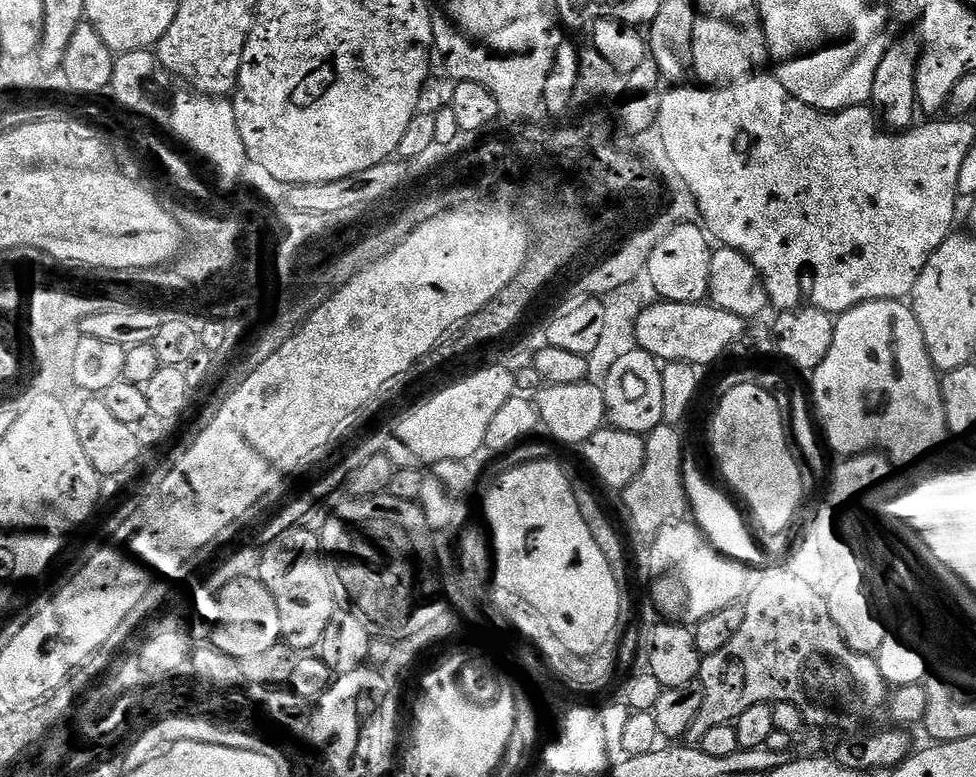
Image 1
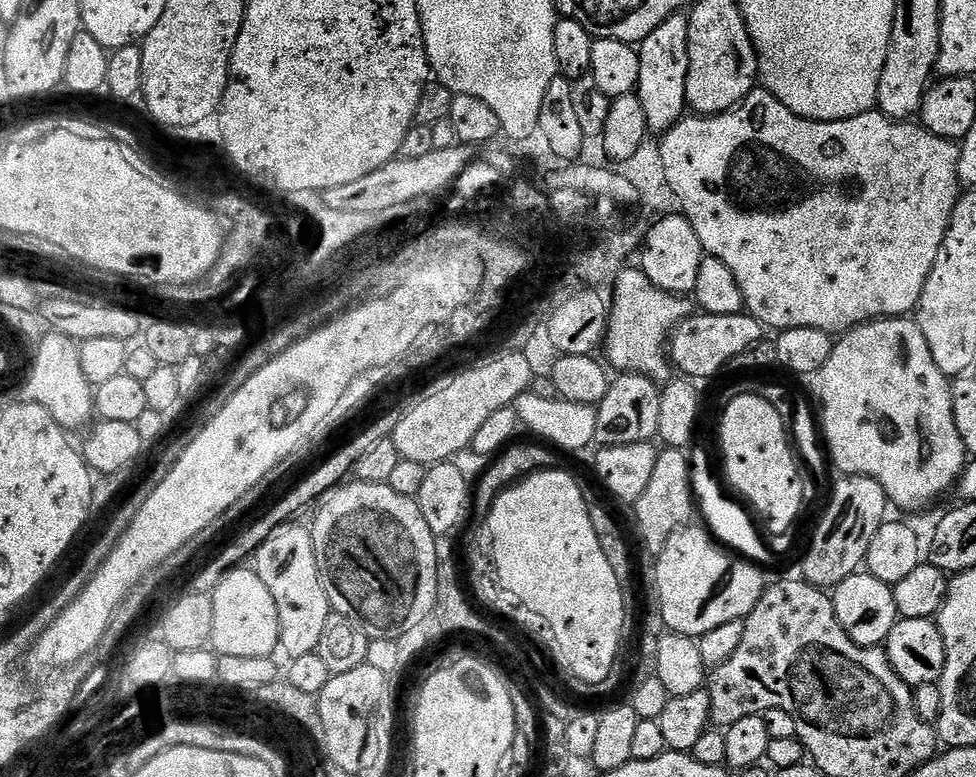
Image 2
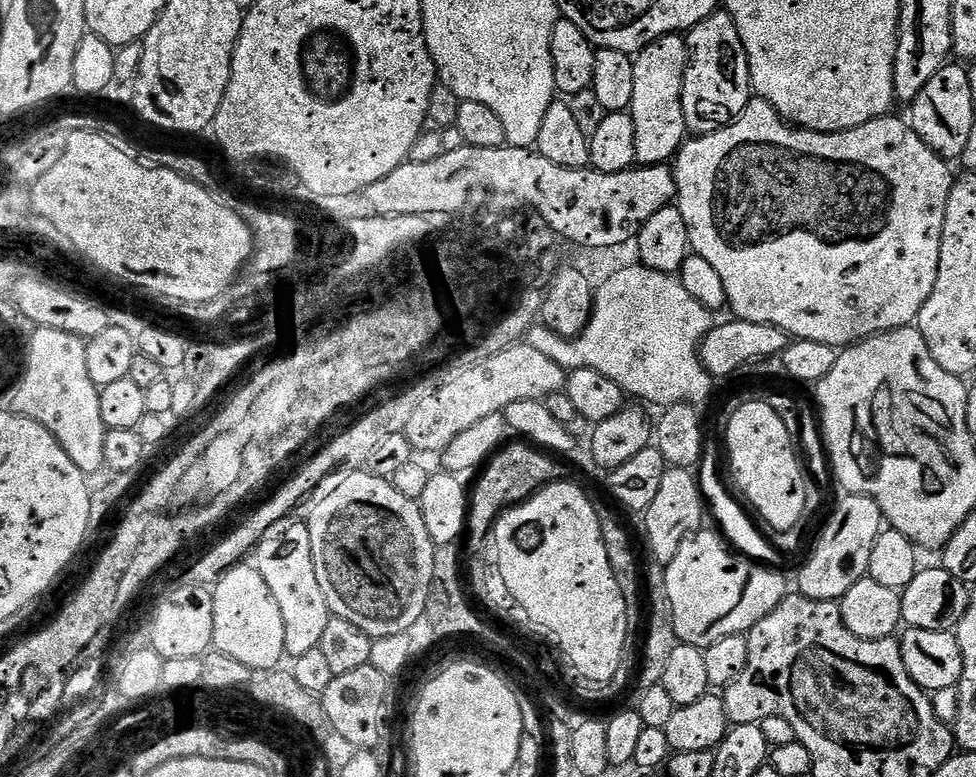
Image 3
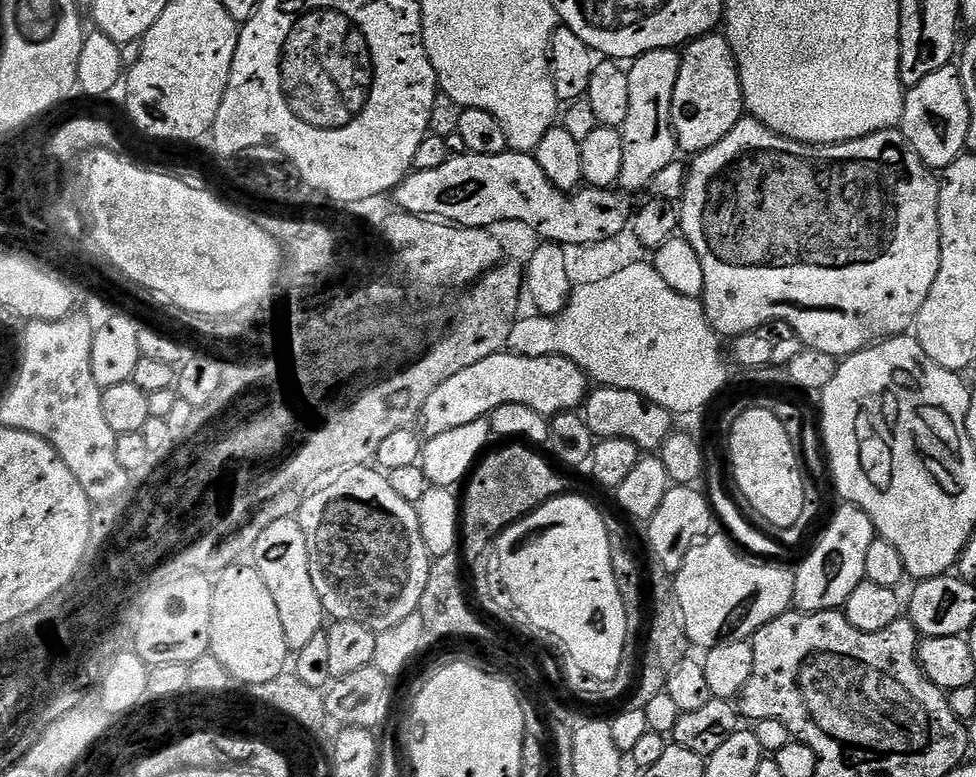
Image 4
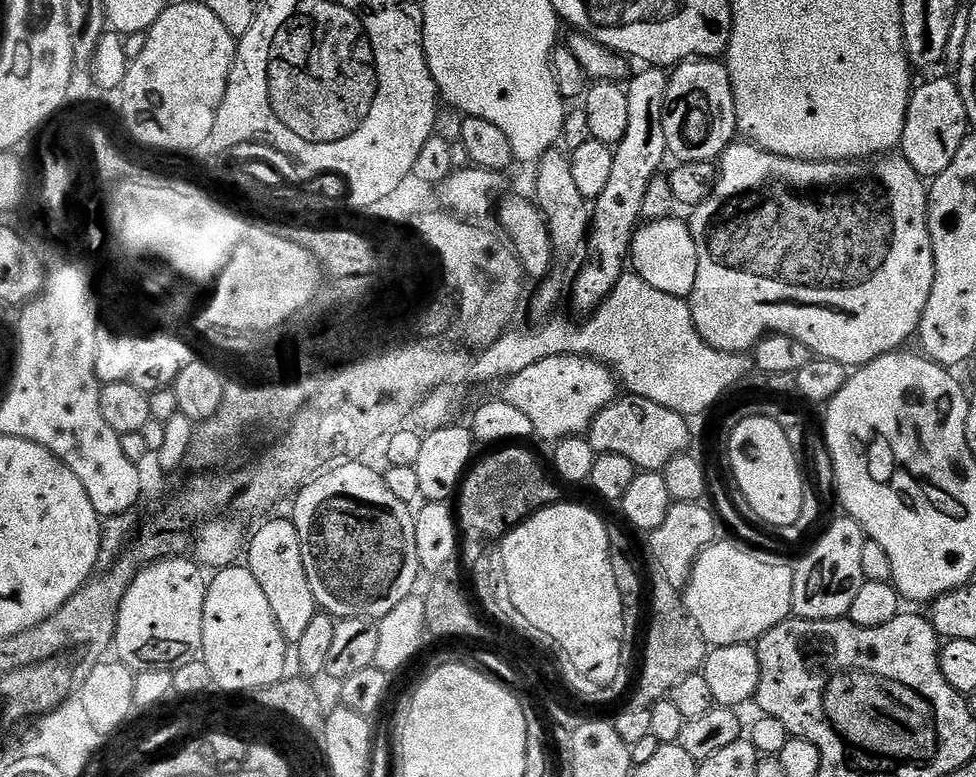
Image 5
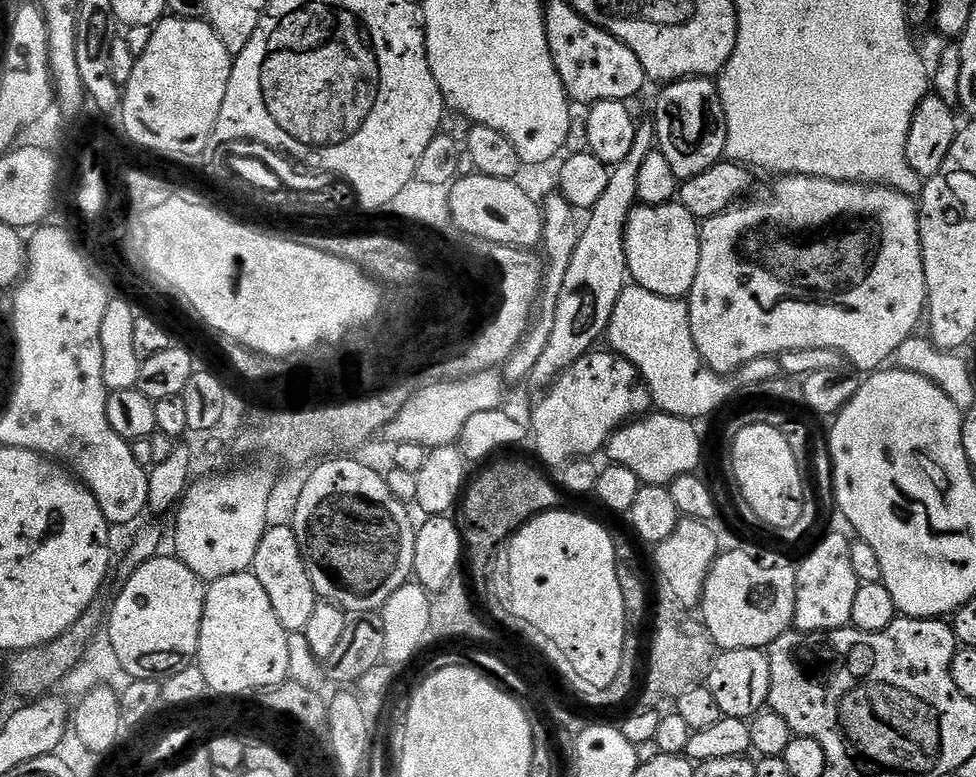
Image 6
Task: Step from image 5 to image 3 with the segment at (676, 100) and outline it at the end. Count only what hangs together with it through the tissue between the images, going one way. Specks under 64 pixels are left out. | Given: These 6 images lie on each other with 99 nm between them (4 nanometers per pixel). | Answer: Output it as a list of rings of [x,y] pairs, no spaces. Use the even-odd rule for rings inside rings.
[[[717,10],[710,14],[698,26],[686,33],[688,41],[688,69],[684,75],[682,86],[682,114],[686,114],[686,126],[689,133],[705,136],[733,124],[746,110],[749,100],[753,99],[752,83],[750,82],[750,66],[746,58],[746,50],[742,46],[742,38],[738,38],[738,26],[734,26],[734,18],[729,12]]]

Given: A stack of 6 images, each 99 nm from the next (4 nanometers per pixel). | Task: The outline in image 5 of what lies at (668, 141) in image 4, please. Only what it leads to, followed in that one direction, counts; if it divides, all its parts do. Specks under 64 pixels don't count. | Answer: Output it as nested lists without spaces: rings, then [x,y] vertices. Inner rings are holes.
[[[651,66],[640,71],[644,72],[638,73],[636,77],[633,75],[626,84],[630,106],[626,134],[622,142],[615,145],[610,182],[591,209],[590,235],[586,243],[588,257],[585,258],[584,265],[581,266],[580,273],[572,284],[572,300],[586,312],[585,314],[600,307],[626,272],[626,257],[632,246],[632,238],[642,220],[642,201],[646,198],[650,182],[654,177],[661,175],[663,168],[660,167],[668,156],[664,107],[670,76],[667,71]]]

